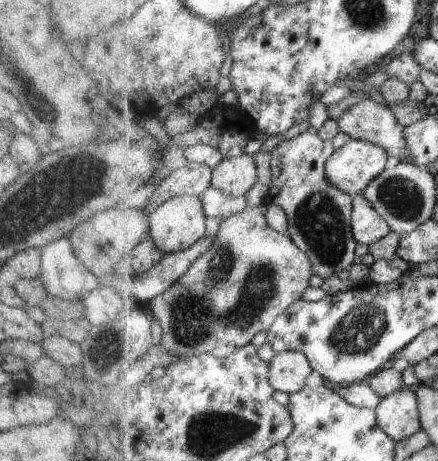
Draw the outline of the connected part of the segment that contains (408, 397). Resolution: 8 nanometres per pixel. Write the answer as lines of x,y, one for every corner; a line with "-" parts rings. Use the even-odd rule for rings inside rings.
404,386
400,391
386,396
376,408
378,426
395,442
411,438
422,429
415,387

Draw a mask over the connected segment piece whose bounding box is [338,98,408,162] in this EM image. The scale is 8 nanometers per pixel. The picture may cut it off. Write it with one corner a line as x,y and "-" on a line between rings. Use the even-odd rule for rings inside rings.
370,98
359,101
343,113
338,119
338,123
342,132
347,134
351,139
359,139
382,146
388,151
389,156
395,156
399,162
403,162
407,157
408,144
404,126
386,103
375,102
375,100

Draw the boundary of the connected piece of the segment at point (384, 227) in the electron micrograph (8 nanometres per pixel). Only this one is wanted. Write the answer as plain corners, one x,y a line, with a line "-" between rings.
363,193
354,196
352,230
359,245
369,246
381,241
392,231
387,221
378,210
375,210

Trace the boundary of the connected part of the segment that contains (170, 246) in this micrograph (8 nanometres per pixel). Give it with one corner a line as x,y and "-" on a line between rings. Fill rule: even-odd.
201,193
181,195
165,201
150,213
149,238
164,252
165,255
180,253
191,248
205,236
205,220

